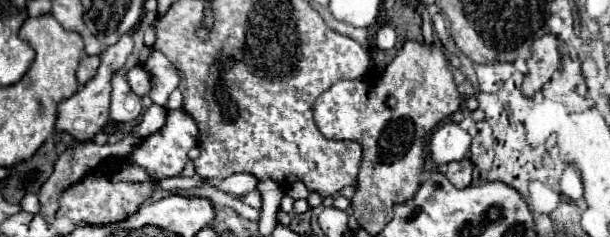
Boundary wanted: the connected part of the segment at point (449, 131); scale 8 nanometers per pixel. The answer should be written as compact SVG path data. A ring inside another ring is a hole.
M446 123L430 137L430 159L436 165L448 165L460 161L470 151L470 133L458 123Z

